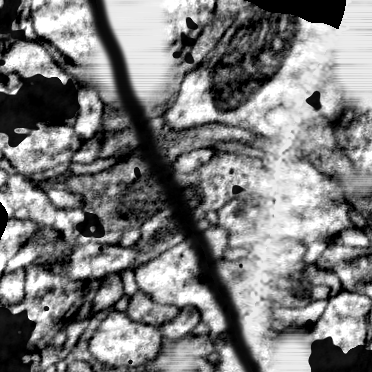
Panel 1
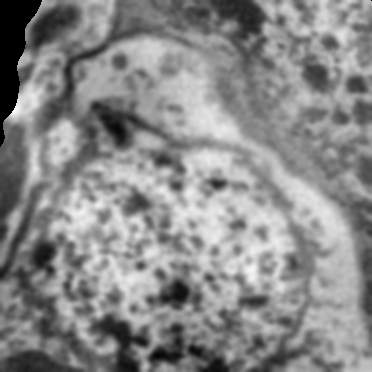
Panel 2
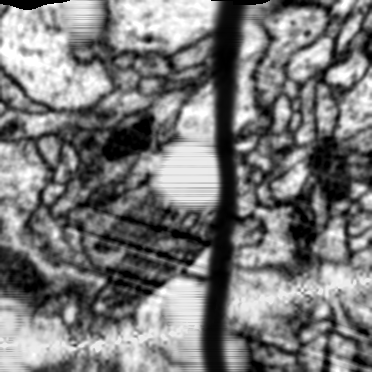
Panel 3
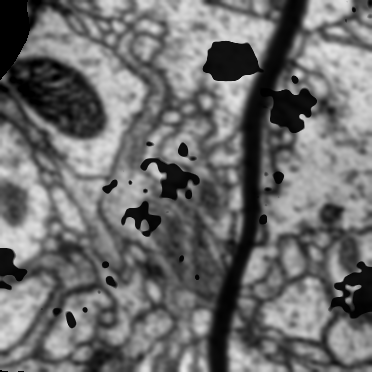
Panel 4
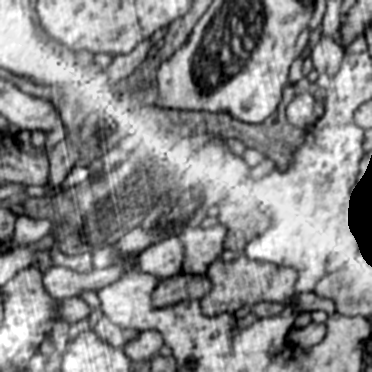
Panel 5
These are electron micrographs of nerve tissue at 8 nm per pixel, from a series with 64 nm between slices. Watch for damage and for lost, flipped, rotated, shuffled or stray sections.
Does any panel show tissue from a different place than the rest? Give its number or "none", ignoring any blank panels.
2

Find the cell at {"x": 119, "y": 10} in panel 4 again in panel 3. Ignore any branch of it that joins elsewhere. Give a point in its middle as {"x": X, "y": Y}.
{"x": 310, "y": 63}

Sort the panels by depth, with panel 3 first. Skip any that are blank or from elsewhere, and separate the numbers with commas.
3, 1, 5, 4

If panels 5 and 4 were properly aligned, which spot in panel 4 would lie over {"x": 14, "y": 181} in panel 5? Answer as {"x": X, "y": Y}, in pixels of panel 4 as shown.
{"x": 152, "y": 355}

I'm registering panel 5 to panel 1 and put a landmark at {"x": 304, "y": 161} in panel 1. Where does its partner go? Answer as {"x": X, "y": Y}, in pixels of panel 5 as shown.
{"x": 282, "y": 175}

